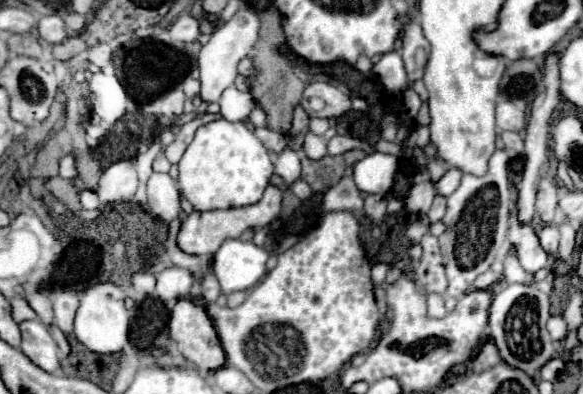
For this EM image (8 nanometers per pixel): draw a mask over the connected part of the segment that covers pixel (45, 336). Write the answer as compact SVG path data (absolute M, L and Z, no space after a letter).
M37 319L23 321L19 327L21 327L21 333L23 333L21 351L33 363L37 363L37 367L41 367L43 371L55 373L57 367L59 367L57 343L51 337L51 333L47 331L47 327L41 321L37 321Z

